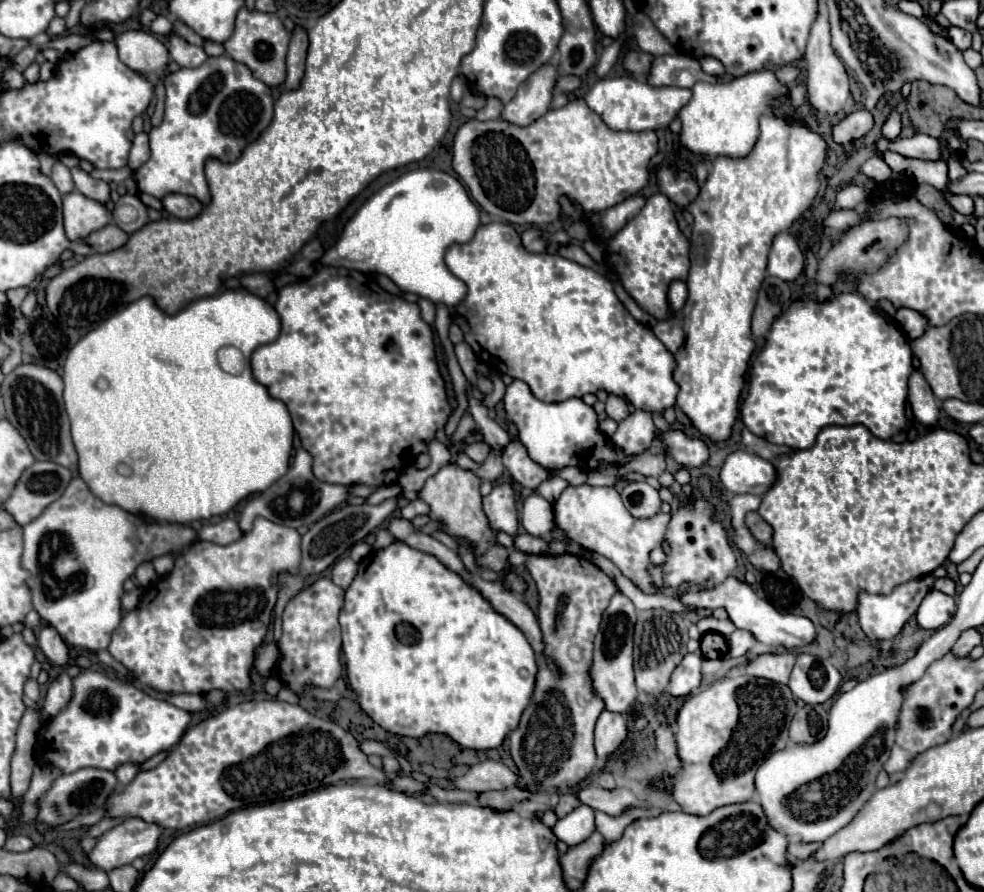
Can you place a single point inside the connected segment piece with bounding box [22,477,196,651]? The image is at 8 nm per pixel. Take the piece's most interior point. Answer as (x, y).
(79, 552)

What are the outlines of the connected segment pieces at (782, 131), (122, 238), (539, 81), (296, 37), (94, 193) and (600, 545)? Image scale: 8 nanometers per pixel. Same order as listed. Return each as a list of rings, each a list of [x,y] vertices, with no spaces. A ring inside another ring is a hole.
[[[764,115],[760,119],[760,139],[756,143],[756,147],[752,149],[752,153],[748,157],[742,157],[742,159],[732,159],[732,157],[718,157],[714,163],[712,163],[712,173],[710,177],[706,179],[706,183],[700,187],[700,193],[698,197],[688,205],[690,213],[694,215],[694,229],[692,229],[692,249],[690,249],[690,261],[692,261],[692,269],[690,269],[690,275],[688,275],[688,301],[684,307],[688,307],[688,341],[684,341],[684,345],[678,349],[676,353],[676,383],[680,385],[680,393],[678,393],[678,407],[686,413],[686,417],[690,419],[690,423],[706,437],[710,437],[712,441],[726,441],[730,435],[732,435],[732,427],[740,415],[740,395],[744,391],[744,377],[746,377],[746,371],[748,371],[748,365],[750,365],[750,357],[756,349],[756,343],[752,339],[752,331],[750,331],[750,317],[752,317],[752,311],[754,311],[754,305],[756,305],[756,297],[758,297],[758,289],[760,289],[760,283],[764,281],[764,275],[766,275],[766,259],[768,259],[768,249],[772,245],[772,239],[780,233],[780,231],[786,231],[790,229],[790,225],[800,219],[800,215],[812,205],[816,193],[818,193],[818,171],[822,169],[824,165],[824,159],[826,159],[826,143],[824,139],[806,129],[800,121],[786,121],[786,119],[776,119],[772,115]]]
[[[106,225],[104,229],[98,229],[84,239],[84,243],[88,243],[96,253],[114,251],[122,247],[126,241],[128,241],[128,235],[122,229],[118,229],[116,225]]]
[[[544,65],[532,73],[532,77],[520,85],[516,97],[504,105],[500,119],[518,127],[526,127],[542,117],[552,101],[556,75],[558,73],[552,65]]]
[[[296,27],[292,31],[290,37],[290,49],[288,49],[288,57],[286,57],[286,67],[288,67],[288,75],[286,75],[286,87],[294,89],[300,83],[300,77],[304,75],[304,61],[306,61],[306,53],[308,53],[308,33],[302,27]]]
[[[74,167],[70,169],[72,171],[72,179],[74,179],[74,185],[76,189],[86,195],[86,197],[92,197],[100,203],[106,203],[110,199],[110,189],[108,189],[108,183],[106,181],[100,181],[100,179],[94,179],[90,177],[90,173],[82,171],[80,167]]]
[[[568,485],[554,501],[554,525],[566,535],[568,541],[608,557],[628,579],[632,579],[646,593],[656,593],[662,585],[662,573],[660,569],[650,565],[648,553],[656,545],[660,545],[664,529],[668,525],[668,517],[668,513],[656,513],[648,519],[632,517],[614,487]]]

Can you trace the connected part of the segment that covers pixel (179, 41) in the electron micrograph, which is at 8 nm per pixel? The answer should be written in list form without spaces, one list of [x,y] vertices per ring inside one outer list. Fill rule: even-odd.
[[[170,33],[170,57],[180,65],[180,67],[198,67],[202,65],[208,55],[204,53],[202,47],[198,45],[190,45],[188,41],[184,41],[180,35]]]

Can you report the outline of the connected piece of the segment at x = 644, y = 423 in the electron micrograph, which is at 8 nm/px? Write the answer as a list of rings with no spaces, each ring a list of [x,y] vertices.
[[[634,411],[628,419],[624,419],[616,433],[610,437],[612,445],[622,449],[626,457],[644,453],[654,439],[654,423],[652,415],[646,411]]]

